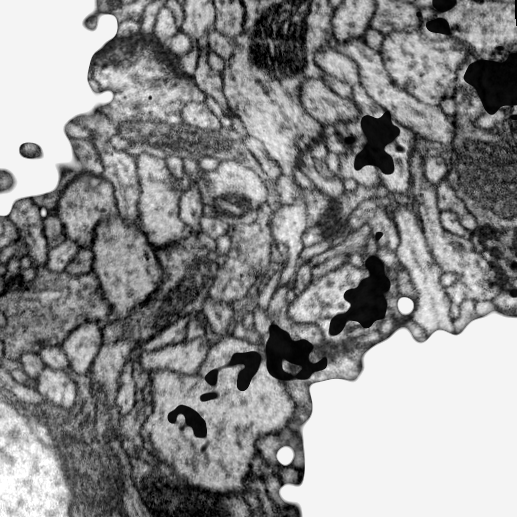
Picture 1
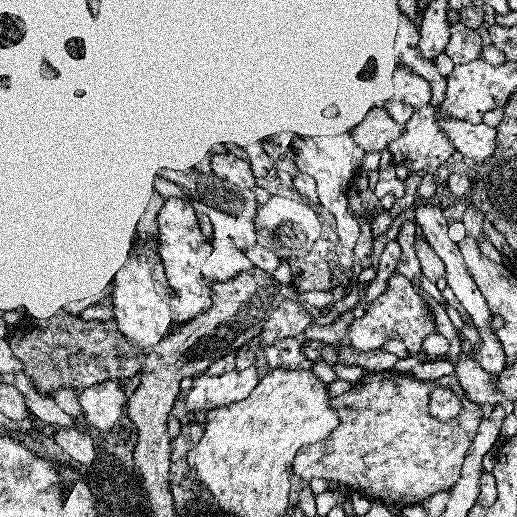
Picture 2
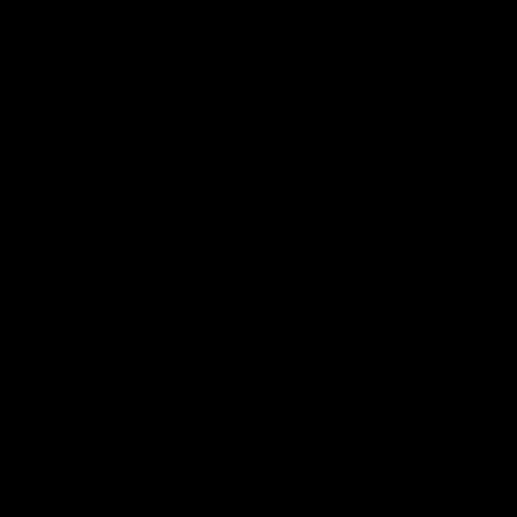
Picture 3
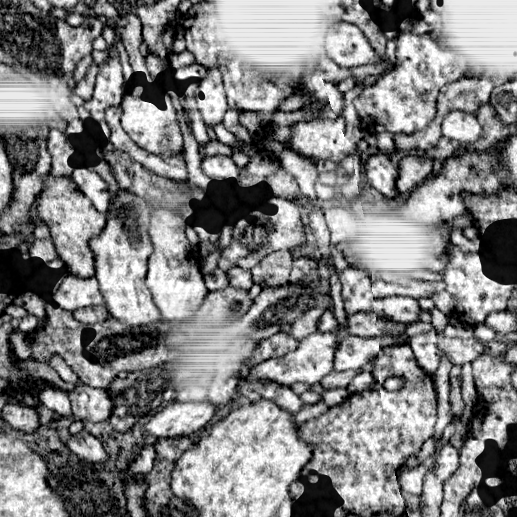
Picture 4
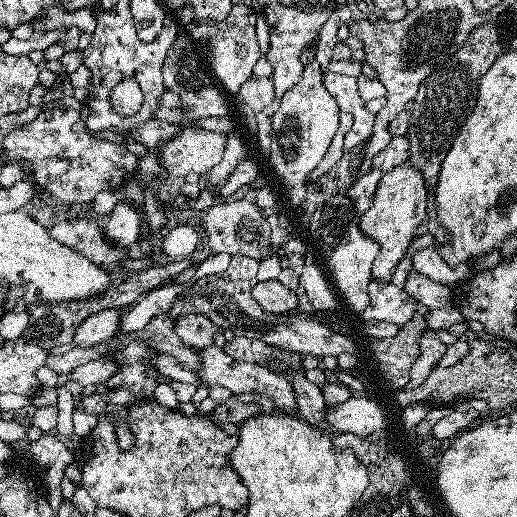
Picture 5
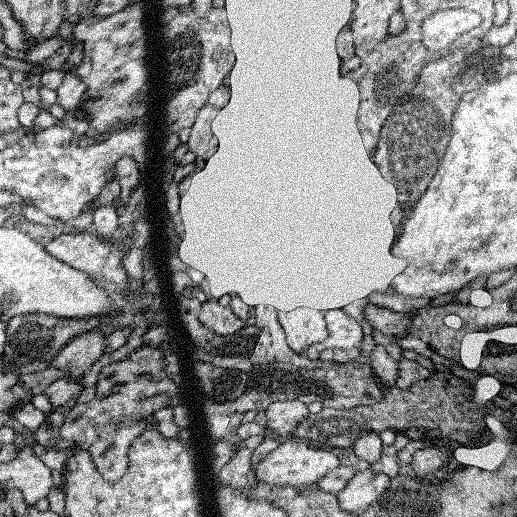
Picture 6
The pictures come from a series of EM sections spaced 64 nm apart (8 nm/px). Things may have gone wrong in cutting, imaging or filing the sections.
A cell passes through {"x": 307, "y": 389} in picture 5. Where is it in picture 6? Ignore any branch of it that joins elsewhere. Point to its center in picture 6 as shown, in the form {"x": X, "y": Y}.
{"x": 235, "y": 472}

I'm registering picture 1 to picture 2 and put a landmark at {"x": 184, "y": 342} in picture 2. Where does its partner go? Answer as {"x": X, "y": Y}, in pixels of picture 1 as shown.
{"x": 135, "y": 317}

